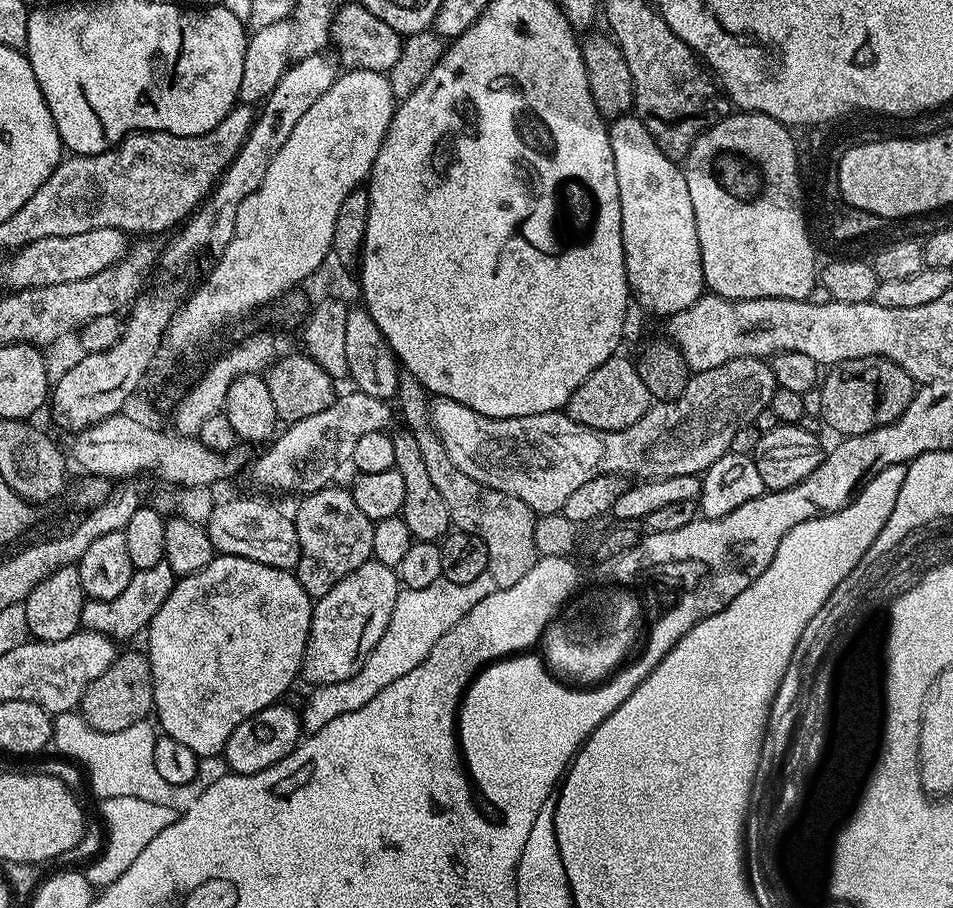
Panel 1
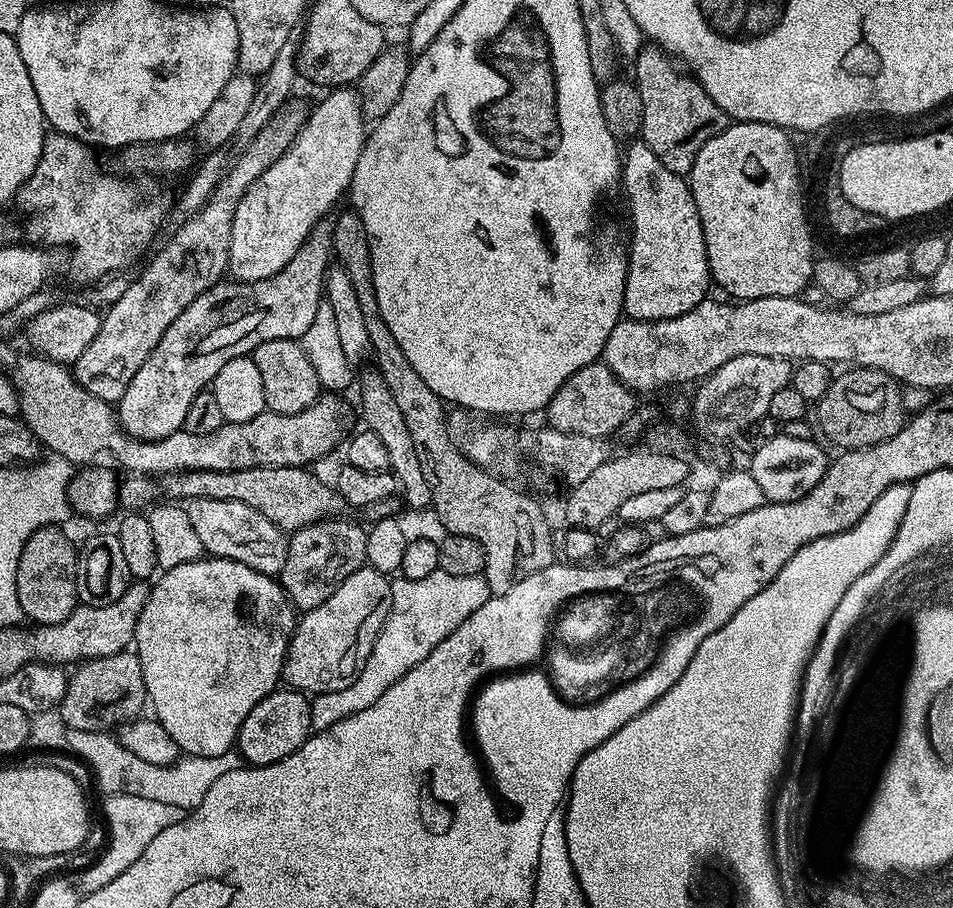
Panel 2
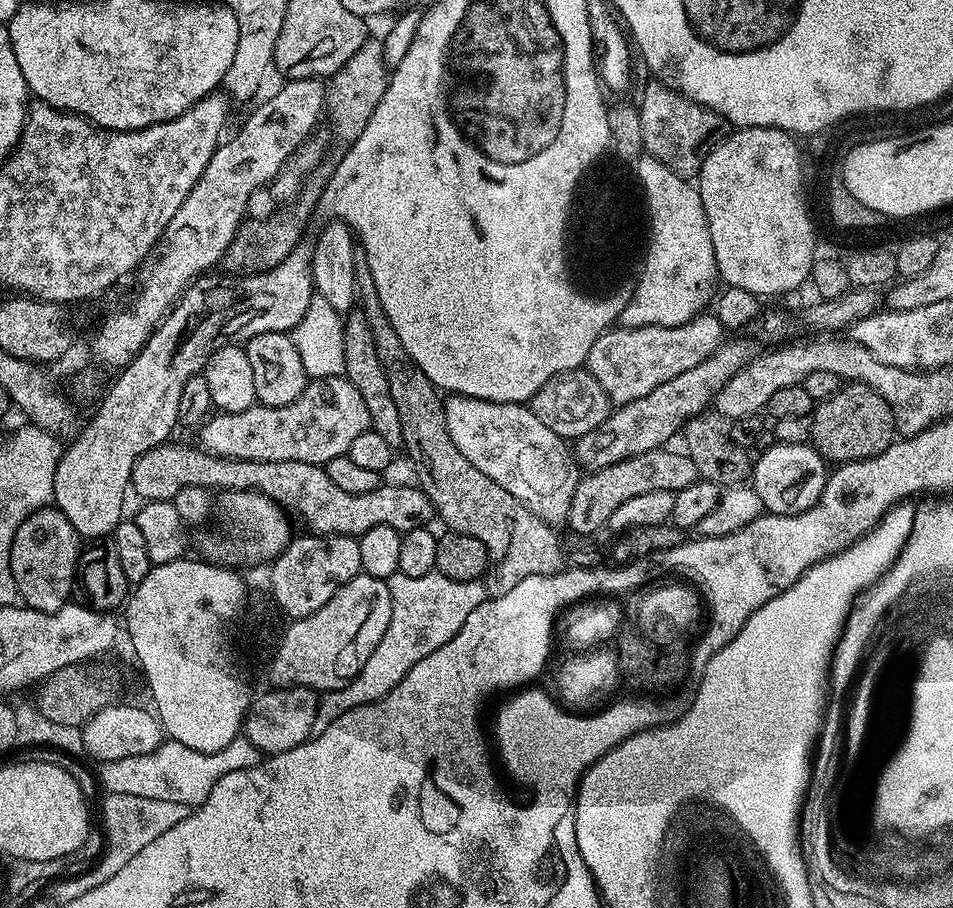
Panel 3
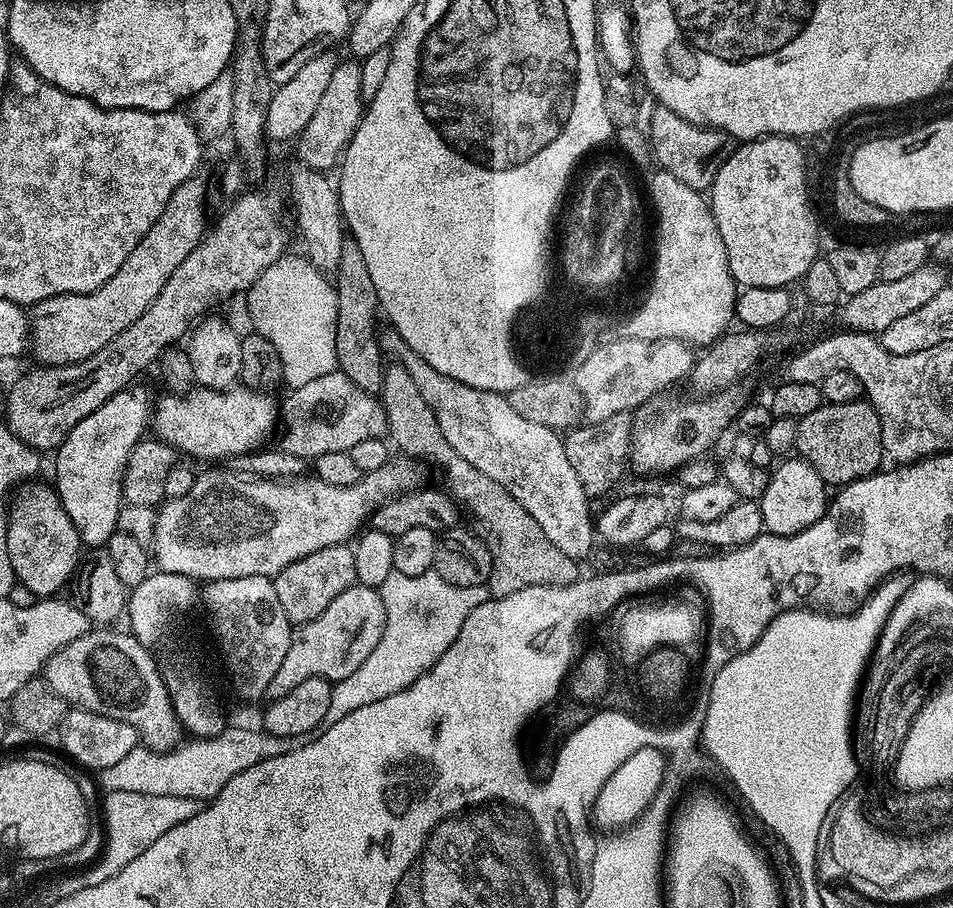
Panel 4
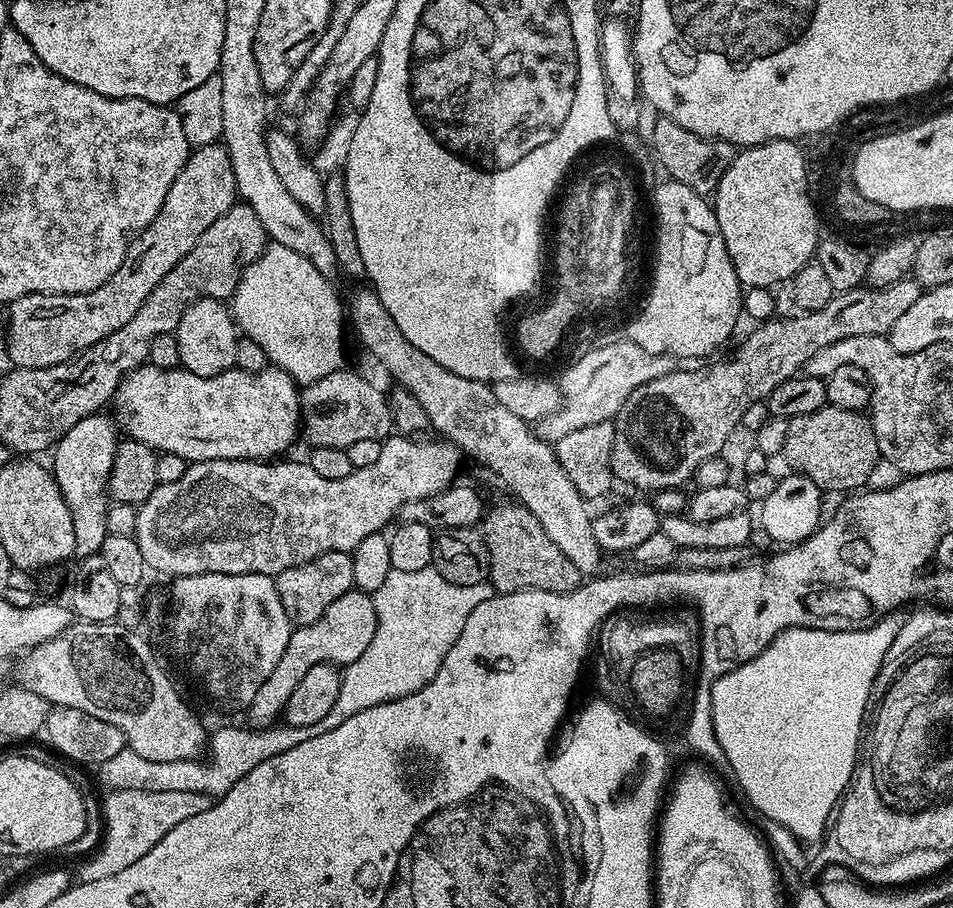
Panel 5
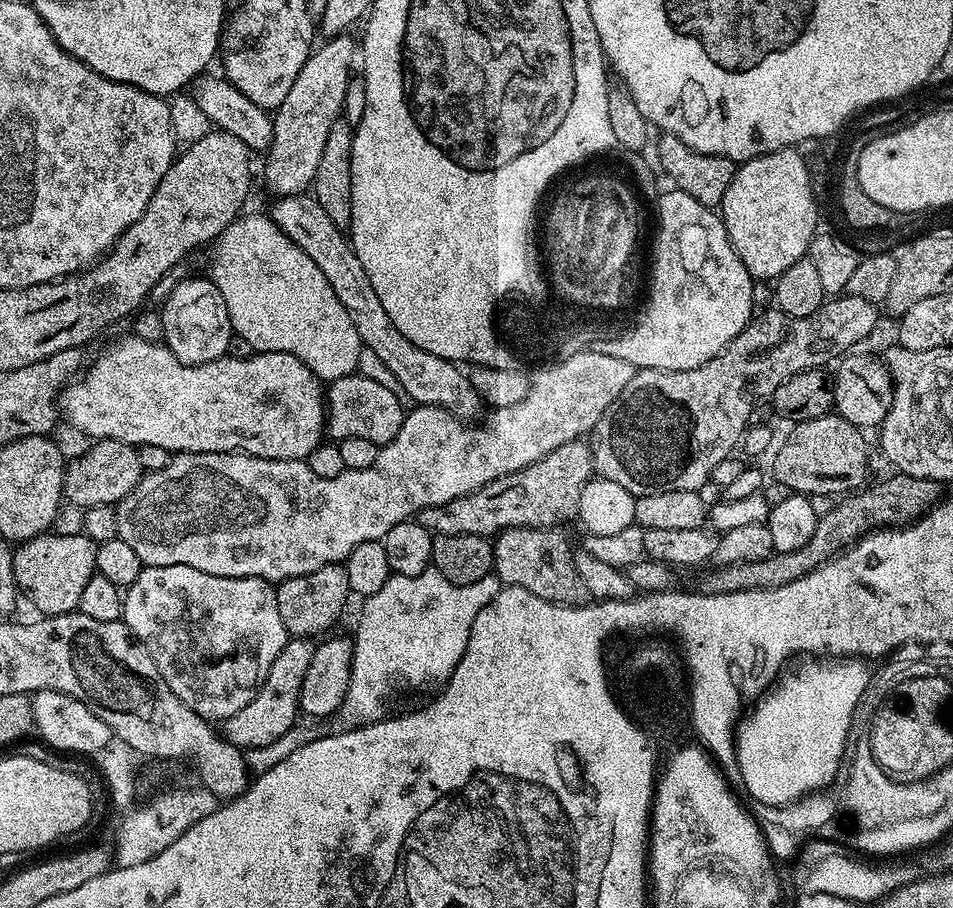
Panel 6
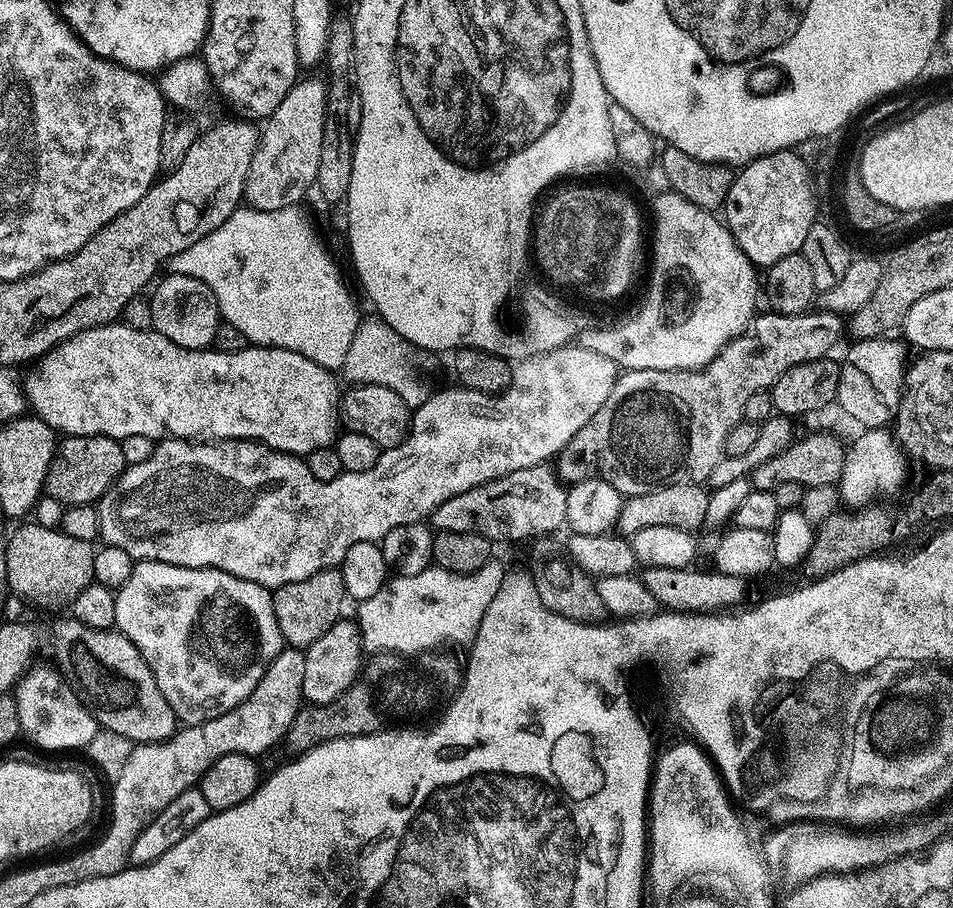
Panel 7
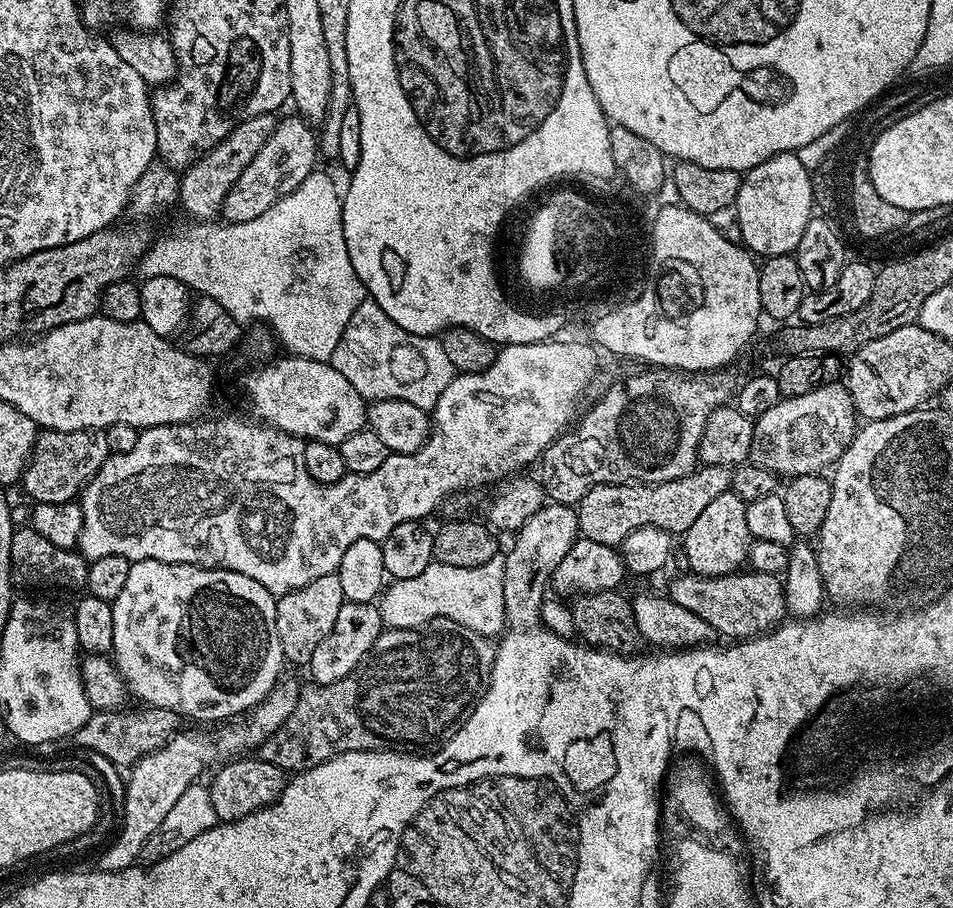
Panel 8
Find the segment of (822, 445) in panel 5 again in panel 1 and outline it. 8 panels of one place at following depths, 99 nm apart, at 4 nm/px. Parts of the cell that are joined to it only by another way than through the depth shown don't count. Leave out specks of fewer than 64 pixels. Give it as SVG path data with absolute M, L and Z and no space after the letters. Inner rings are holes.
M871 356L870 358L854 358L853 360L847 360L846 362L842 362L841 364L829 367L827 369L826 375L823 377L822 383L819 385L819 388L818 388L818 393L820 392L820 412L821 412L821 413L819 412L819 415L822 417L822 420L823 420L822 415L824 415L825 422L828 423L829 426L832 427L833 430L837 432L838 434L837 437L843 438L846 436L867 436L870 430L878 430L878 426L888 426L890 422L894 422L895 420L900 419L900 415L904 413L904 411L906 410L906 406L910 406L912 397L915 396L916 394L916 389L917 389L917 385L910 378L910 374L906 374L906 370L902 370L902 366L898 366L894 362L890 362L889 360L887 360L886 358L882 358L881 356Z

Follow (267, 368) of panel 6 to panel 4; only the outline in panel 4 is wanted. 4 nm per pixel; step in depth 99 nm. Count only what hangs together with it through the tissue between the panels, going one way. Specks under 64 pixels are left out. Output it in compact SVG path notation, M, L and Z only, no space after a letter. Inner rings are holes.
M235 386L225 391L195 387L190 393L183 396L165 395L165 400L155 407L154 432L159 439L177 453L186 452L190 456L197 456L200 460L224 460L233 456L243 456L246 452L259 449L260 444L268 436L268 431L275 429L278 424L278 404L272 401L273 397L266 392L251 392L249 388Z

